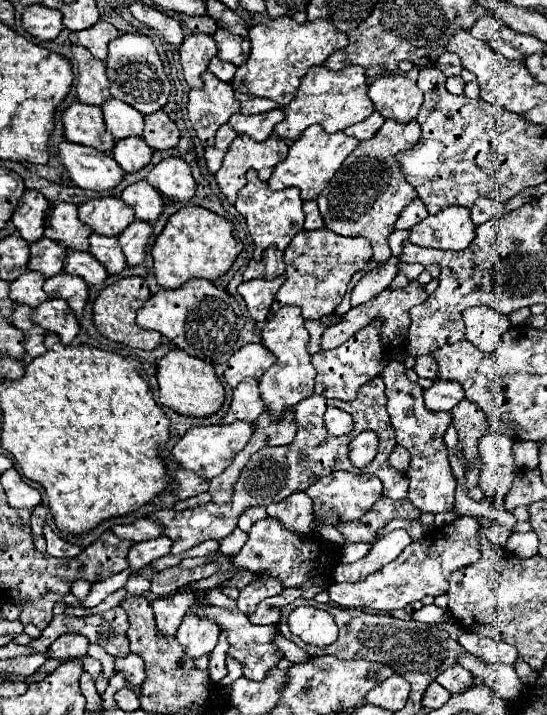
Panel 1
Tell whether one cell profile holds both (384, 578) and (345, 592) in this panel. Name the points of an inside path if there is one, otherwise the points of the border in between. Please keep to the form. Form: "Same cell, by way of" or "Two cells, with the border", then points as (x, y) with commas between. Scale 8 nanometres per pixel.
Same cell, by way of (365, 588)

